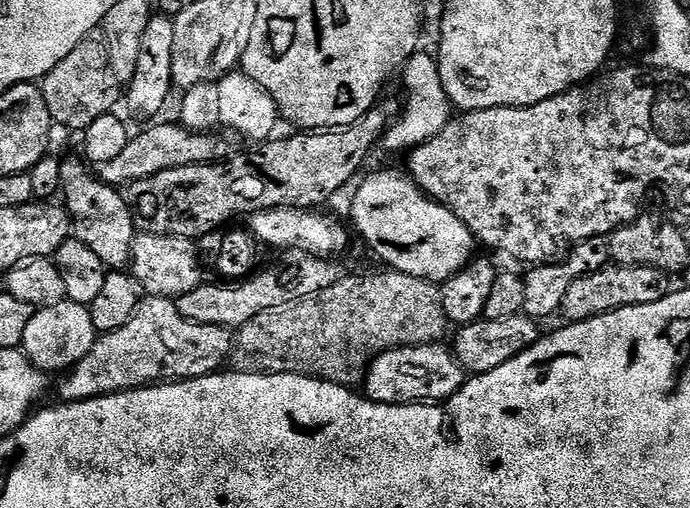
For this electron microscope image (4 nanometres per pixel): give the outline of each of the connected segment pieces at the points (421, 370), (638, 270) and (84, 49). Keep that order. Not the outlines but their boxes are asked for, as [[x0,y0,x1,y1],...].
[[362,343,466,404],[559,263,673,324],[42,38,122,134]]

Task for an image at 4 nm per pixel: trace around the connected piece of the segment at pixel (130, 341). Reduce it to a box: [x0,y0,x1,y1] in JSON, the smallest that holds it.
[59,295,233,402]

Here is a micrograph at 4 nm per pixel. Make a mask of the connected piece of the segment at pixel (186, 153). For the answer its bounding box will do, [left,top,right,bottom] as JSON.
[98,122,230,186]

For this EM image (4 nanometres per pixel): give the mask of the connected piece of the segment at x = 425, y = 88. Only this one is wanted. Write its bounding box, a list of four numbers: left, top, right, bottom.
[386,50,454,154]

